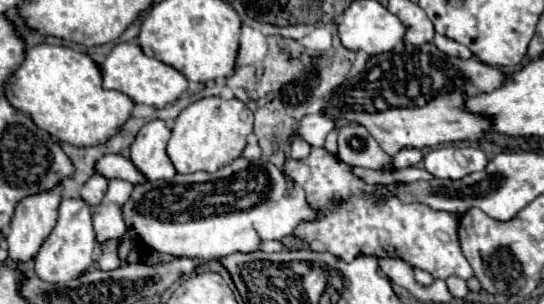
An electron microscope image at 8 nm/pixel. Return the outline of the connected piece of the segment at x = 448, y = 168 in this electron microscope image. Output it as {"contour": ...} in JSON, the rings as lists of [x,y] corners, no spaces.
{"contour":[[[441,147],[429,151],[423,165],[439,179],[463,179],[485,167],[485,153],[479,147]]]}

